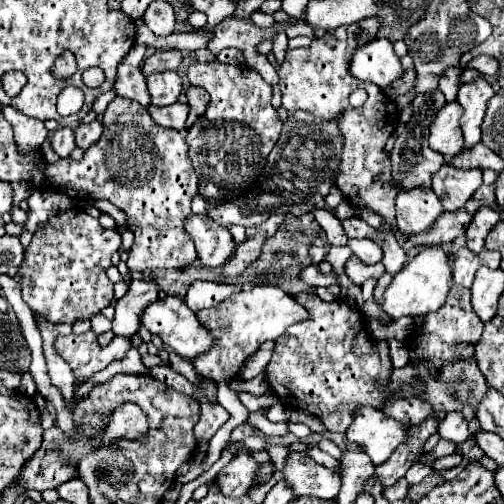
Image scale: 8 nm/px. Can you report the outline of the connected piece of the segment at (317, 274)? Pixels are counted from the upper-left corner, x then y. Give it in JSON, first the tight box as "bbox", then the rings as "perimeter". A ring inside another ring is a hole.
{"bbox":[302,265,338,287],"perimeter":[[[309,265],[302,271],[302,279],[312,285],[312,287],[328,287],[328,285],[336,285],[338,283],[338,277],[334,273],[330,275],[322,275],[318,265]]]}

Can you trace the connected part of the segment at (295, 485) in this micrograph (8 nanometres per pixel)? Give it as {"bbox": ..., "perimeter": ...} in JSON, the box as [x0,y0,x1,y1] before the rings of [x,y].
{"bbox":[282,451,342,499],"perimeter":[[[292,451],[282,473],[298,497],[308,495],[320,499],[336,499],[342,487],[340,475],[312,461],[306,451]]]}

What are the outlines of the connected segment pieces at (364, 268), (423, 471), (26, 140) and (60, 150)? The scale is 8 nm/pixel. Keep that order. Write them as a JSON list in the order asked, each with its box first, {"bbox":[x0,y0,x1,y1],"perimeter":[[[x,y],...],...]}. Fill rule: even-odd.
[{"bbox":[344,255,384,285],"perimeter":[[[352,255],[346,265],[344,265],[344,273],[356,283],[356,285],[362,285],[362,281],[374,277],[374,279],[380,279],[380,275],[384,273],[384,265],[382,263],[376,263],[376,265],[364,265],[356,255]]]},{"bbox":[406,461,433,485],"perimeter":[[[416,461],[406,473],[406,479],[408,479],[409,485],[418,485],[424,477],[433,473],[430,465],[424,465],[420,461]]]},{"bbox":[2,107,48,155],"perimeter":[[[2,107],[2,113],[4,113],[4,119],[14,129],[14,141],[20,155],[28,155],[40,149],[40,145],[48,137],[48,131],[42,121],[36,121],[34,117],[30,119],[28,115],[22,115],[18,113],[18,109],[12,109],[12,107]]]},{"bbox":[50,127,74,157],"perimeter":[[[58,127],[52,133],[50,147],[58,157],[68,157],[74,151],[74,131],[70,127]]]}]

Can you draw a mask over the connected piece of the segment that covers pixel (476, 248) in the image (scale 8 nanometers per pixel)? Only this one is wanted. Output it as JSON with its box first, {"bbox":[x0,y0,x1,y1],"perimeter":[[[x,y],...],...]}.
{"bbox":[466,207,500,253],"perimeter":[[[492,207],[478,209],[472,223],[466,229],[466,247],[474,253],[480,253],[484,249],[484,239],[490,233],[490,229],[500,221],[500,213]]]}

